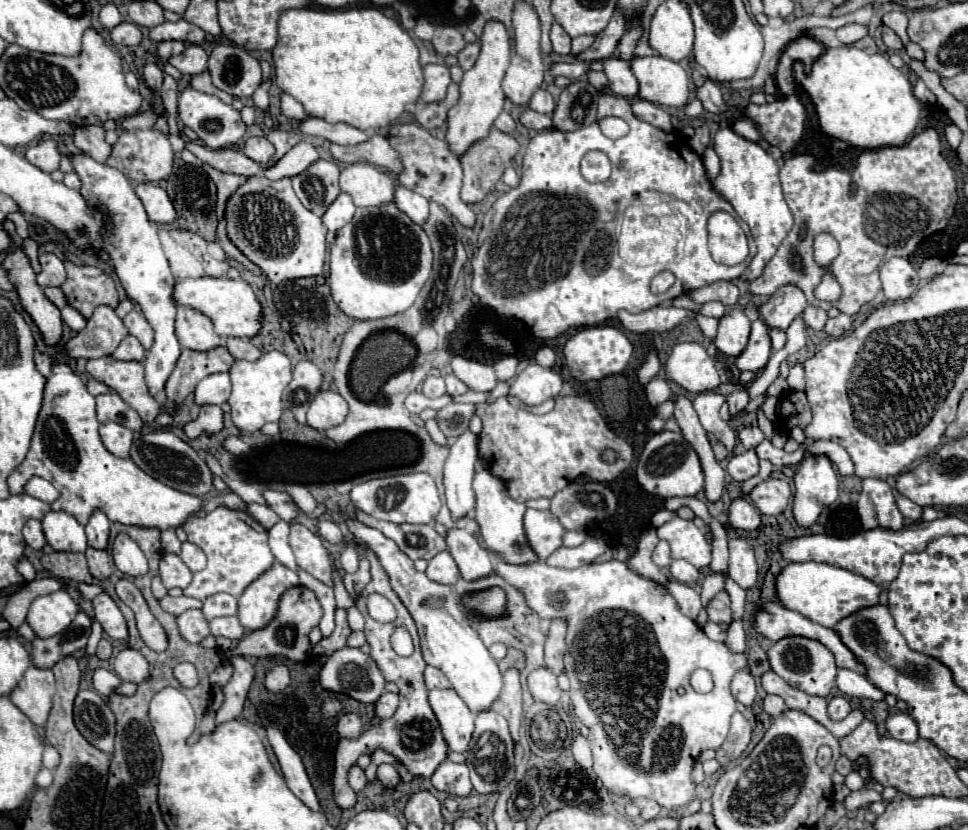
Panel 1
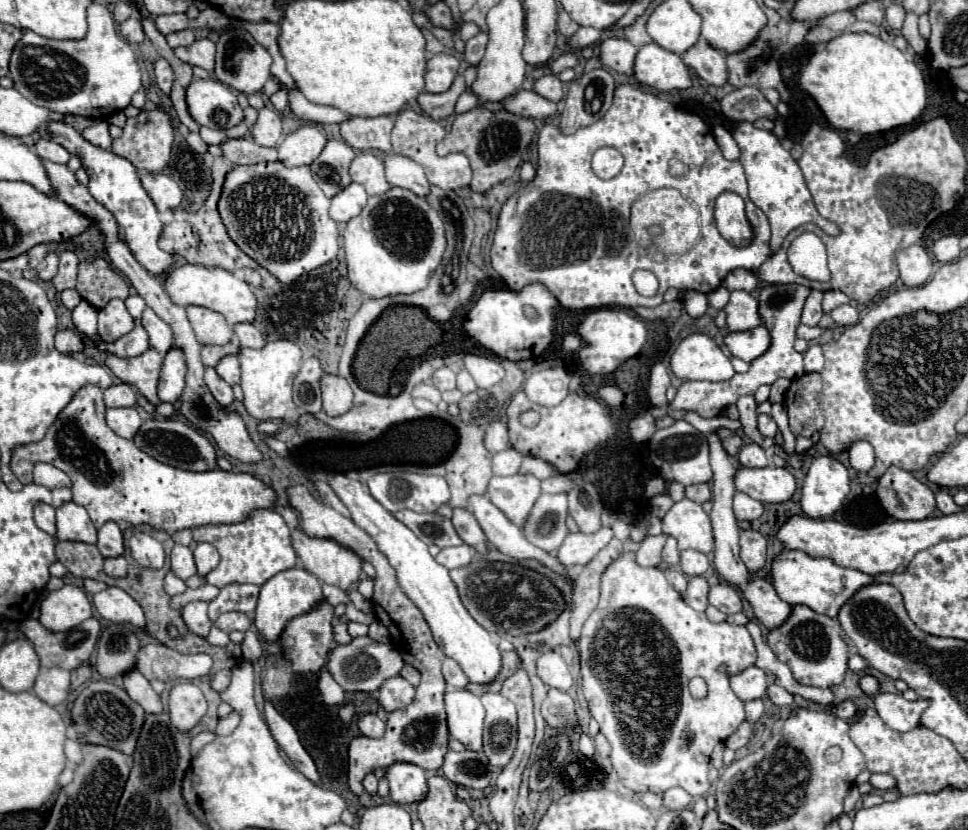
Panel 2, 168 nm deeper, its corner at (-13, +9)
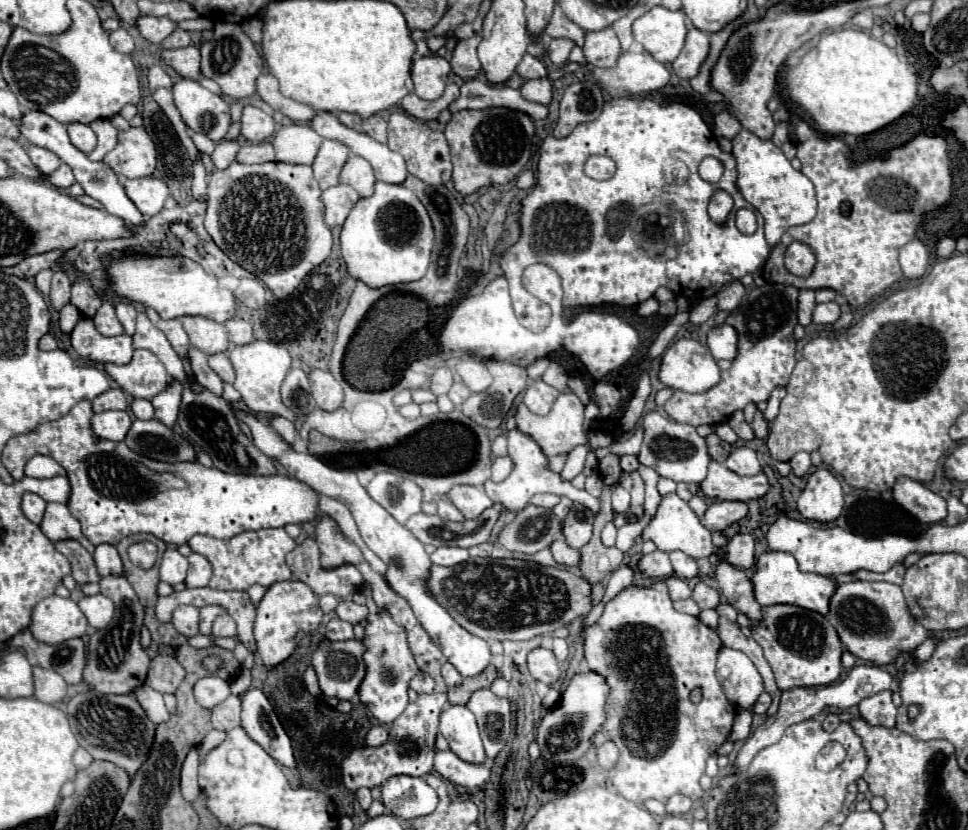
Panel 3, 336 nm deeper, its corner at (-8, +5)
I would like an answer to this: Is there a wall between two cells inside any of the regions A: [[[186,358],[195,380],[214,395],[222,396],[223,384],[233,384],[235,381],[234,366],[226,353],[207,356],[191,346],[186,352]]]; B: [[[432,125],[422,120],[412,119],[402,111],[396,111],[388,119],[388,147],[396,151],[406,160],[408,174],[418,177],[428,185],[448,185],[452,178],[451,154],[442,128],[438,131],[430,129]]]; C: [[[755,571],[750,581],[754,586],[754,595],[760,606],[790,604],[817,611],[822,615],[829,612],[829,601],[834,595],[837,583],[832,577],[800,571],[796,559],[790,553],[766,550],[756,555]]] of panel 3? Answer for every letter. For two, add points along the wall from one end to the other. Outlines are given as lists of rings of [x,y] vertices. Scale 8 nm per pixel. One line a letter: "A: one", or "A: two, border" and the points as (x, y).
A: two, border (207, 356), (208, 365), (223, 383)
B: one
C: one

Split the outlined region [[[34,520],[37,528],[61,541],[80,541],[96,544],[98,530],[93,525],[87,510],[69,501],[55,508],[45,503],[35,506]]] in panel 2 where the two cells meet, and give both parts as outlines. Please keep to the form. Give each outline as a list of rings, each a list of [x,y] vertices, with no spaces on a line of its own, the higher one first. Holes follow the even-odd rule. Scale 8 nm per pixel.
[[[69,501],[62,507],[56,508],[55,539],[96,544],[98,530],[89,518],[87,510]]]
[[[45,503],[35,506],[34,520],[37,528],[42,529],[48,535],[56,536],[56,508]]]

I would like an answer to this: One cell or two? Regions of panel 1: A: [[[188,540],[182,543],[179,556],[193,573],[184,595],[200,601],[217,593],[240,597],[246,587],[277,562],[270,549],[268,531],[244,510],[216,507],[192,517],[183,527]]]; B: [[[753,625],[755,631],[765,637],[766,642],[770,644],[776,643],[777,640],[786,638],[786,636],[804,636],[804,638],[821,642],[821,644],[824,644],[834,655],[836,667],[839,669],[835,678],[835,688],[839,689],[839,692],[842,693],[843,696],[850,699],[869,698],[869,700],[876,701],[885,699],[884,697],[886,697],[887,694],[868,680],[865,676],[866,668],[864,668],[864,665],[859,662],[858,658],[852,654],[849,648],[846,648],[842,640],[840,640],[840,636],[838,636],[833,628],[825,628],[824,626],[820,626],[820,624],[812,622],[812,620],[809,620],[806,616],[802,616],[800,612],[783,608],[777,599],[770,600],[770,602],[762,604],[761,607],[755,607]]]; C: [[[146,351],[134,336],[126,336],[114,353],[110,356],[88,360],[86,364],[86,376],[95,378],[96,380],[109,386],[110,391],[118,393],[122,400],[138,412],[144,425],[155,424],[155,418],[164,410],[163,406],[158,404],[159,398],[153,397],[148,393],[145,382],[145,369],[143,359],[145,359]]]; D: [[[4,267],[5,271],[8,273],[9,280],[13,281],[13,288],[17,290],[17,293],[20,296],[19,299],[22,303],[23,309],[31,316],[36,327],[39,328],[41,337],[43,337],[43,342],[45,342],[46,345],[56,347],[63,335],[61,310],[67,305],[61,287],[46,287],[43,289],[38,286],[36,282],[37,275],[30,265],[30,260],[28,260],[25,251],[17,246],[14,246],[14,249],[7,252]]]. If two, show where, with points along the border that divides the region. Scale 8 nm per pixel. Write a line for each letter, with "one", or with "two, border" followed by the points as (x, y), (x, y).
A: two, border (186, 541), (194, 543), (206, 556), (206, 563), (203, 568), (193, 573)
B: two, border (839, 669), (848, 667), (864, 675)
C: two, border (111, 357), (126, 360), (141, 362)
D: two, border (44, 289), (43, 294), (60, 311)

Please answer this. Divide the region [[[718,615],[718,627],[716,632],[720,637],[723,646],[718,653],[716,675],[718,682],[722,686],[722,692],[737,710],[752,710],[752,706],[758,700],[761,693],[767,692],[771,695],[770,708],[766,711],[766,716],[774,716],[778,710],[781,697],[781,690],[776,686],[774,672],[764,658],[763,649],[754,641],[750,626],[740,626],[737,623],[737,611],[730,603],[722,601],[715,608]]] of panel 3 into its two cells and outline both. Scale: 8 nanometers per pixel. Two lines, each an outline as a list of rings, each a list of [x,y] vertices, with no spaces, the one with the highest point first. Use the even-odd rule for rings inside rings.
[[[722,601],[715,609],[720,615],[716,632],[718,632],[723,646],[742,651],[742,653],[746,653],[750,657],[752,663],[760,672],[760,676],[762,676],[764,692],[769,693],[772,698],[770,708],[765,715],[767,717],[774,716],[778,710],[781,690],[776,686],[774,672],[772,672],[772,668],[764,658],[762,647],[752,638],[750,626],[740,626],[737,623],[739,611],[734,606]]]
[[[722,646],[718,653],[716,675],[722,692],[737,710],[752,710],[764,692],[760,672],[746,653]]]

